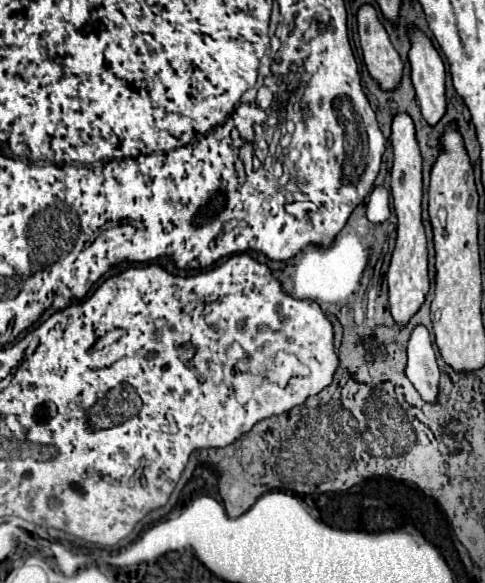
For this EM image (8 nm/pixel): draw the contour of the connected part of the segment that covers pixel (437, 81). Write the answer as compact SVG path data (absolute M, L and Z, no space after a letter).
M412 30L412 48L410 48L410 66L412 66L412 84L416 88L416 98L424 120L430 126L436 126L446 114L446 68L438 52L432 48L430 40L420 32Z

